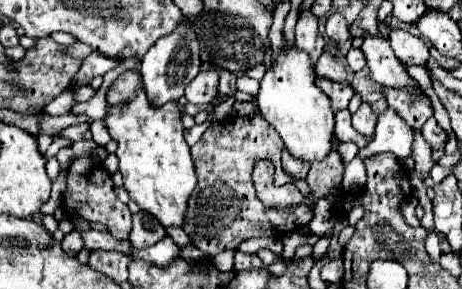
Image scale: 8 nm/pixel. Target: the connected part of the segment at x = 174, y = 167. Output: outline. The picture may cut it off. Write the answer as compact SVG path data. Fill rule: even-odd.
M140 89L136 99L132 99L124 111L118 107L108 109L106 127L112 139L118 141L118 169L124 177L124 187L130 193L130 199L136 201L142 211L156 217L162 227L182 227L188 199L198 183L198 173L184 139L176 101L166 103L164 107L152 107L144 89Z

